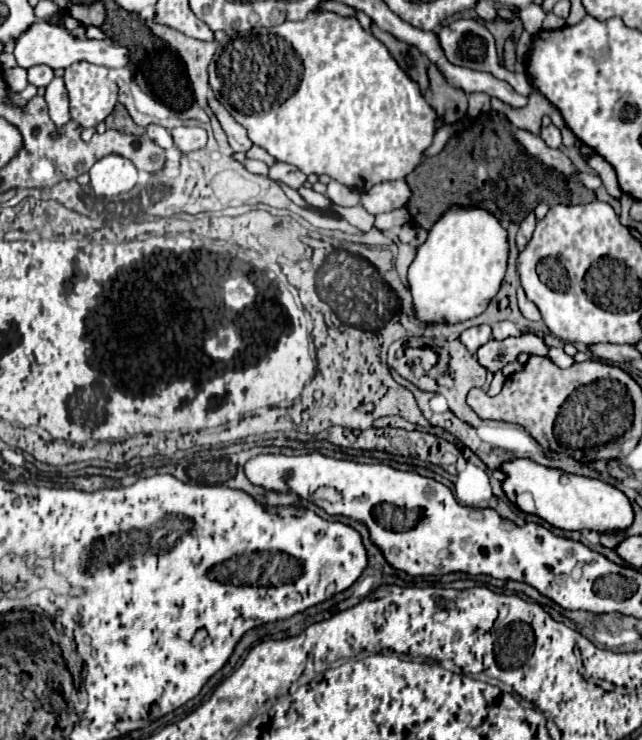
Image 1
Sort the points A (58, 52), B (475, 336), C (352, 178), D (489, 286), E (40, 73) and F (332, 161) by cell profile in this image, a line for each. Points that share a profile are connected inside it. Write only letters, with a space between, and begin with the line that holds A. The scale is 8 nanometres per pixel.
A
B
C F
D
E

